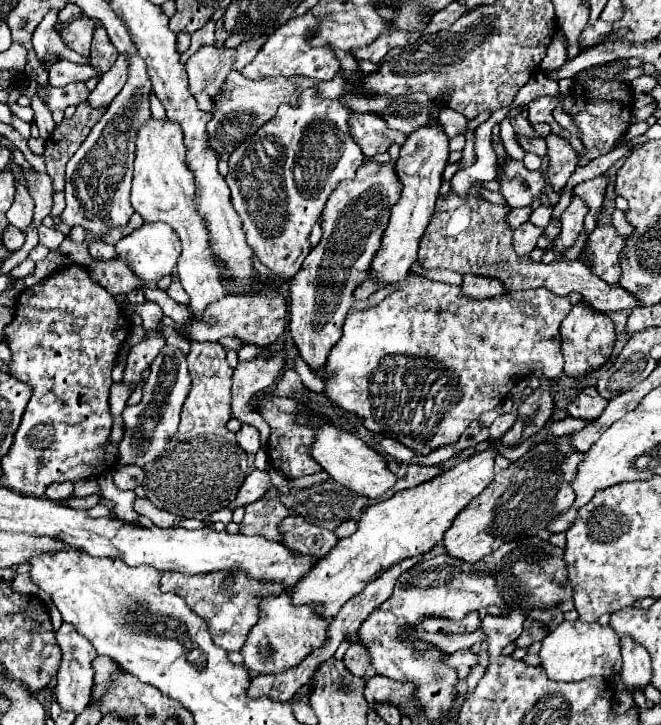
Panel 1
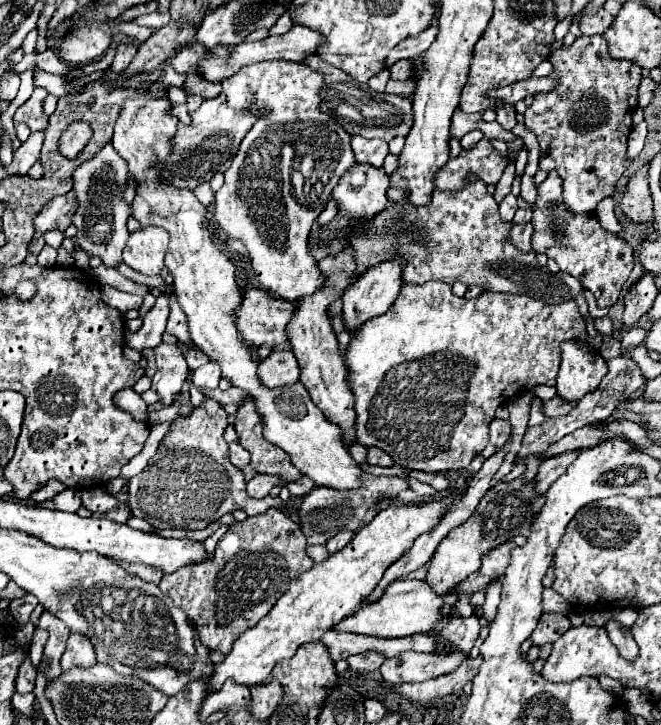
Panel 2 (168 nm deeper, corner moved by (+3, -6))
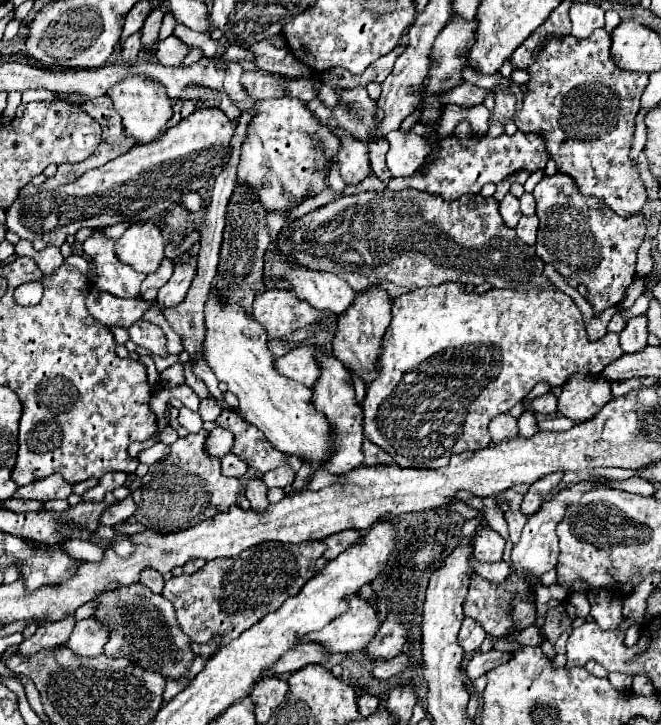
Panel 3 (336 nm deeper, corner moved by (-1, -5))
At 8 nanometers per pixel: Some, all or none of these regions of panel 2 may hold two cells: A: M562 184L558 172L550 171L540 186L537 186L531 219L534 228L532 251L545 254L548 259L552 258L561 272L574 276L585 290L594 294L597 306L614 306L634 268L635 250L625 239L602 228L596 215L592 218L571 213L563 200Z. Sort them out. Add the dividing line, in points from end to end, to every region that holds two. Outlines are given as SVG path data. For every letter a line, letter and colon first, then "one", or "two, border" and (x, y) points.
A: one

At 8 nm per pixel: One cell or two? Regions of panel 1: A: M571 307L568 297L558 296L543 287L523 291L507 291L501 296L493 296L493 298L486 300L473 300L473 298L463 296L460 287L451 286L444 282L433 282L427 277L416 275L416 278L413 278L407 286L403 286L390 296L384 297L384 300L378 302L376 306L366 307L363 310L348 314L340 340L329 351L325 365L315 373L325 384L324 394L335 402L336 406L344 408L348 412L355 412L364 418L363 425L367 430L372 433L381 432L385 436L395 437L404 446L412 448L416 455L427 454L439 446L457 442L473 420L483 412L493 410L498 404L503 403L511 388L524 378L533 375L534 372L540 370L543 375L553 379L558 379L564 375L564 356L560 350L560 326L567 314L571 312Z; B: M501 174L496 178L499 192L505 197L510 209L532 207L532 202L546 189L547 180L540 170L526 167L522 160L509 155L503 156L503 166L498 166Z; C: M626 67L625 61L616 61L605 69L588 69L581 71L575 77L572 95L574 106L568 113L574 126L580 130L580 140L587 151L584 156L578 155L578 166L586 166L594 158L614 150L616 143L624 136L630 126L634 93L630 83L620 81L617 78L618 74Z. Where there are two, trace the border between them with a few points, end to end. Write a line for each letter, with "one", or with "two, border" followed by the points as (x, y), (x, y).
A: one
B: one
C: one

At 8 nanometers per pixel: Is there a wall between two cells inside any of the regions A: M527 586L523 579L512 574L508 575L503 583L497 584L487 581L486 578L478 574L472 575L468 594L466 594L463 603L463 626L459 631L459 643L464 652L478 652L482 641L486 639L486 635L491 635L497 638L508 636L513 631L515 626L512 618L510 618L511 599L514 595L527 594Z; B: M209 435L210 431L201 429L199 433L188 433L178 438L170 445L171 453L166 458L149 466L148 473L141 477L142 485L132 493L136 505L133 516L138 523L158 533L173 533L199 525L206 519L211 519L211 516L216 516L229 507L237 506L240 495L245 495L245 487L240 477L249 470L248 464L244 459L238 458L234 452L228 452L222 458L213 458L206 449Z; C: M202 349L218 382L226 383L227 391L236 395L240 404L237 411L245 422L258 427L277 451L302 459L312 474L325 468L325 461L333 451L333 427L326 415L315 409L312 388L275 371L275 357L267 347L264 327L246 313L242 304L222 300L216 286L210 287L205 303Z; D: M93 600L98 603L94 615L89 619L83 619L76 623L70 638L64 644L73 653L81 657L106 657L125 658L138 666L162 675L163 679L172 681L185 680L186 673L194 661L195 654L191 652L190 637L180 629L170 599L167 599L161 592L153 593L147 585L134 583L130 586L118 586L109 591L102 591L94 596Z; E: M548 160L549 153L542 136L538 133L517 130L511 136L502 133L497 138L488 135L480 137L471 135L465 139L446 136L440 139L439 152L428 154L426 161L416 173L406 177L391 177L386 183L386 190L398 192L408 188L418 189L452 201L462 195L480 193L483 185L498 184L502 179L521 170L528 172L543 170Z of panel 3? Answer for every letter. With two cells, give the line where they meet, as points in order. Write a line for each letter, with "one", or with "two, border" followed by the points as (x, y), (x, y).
A: two, border (465, 617), (468, 616), (475, 619), (487, 634)
B: two, border (220, 458), (221, 472), (228, 477), (239, 478)
C: one
D: two, border (92, 617), (108, 632), (107, 641), (102, 647), (103, 654)
E: one

